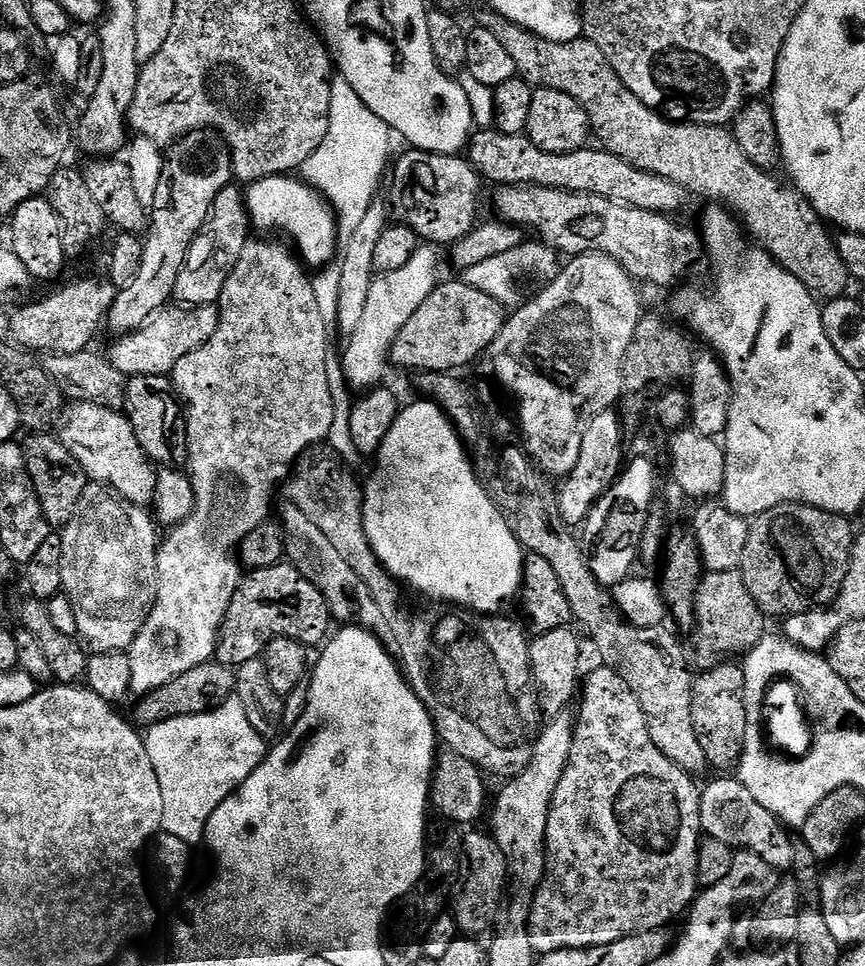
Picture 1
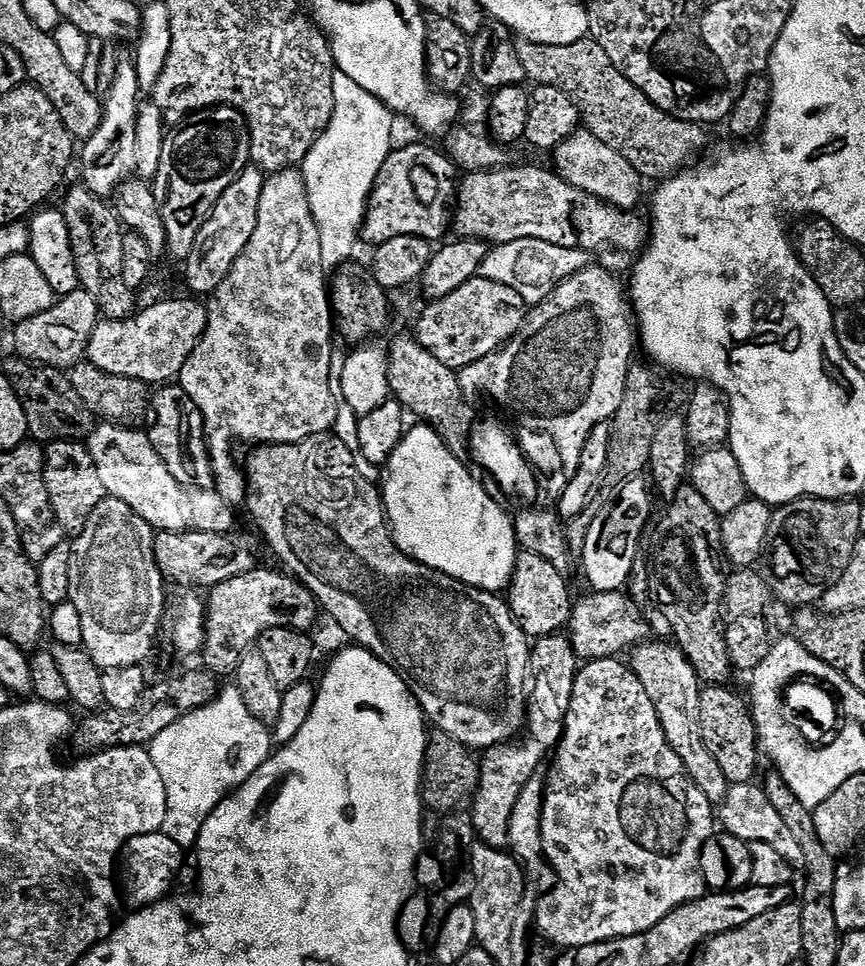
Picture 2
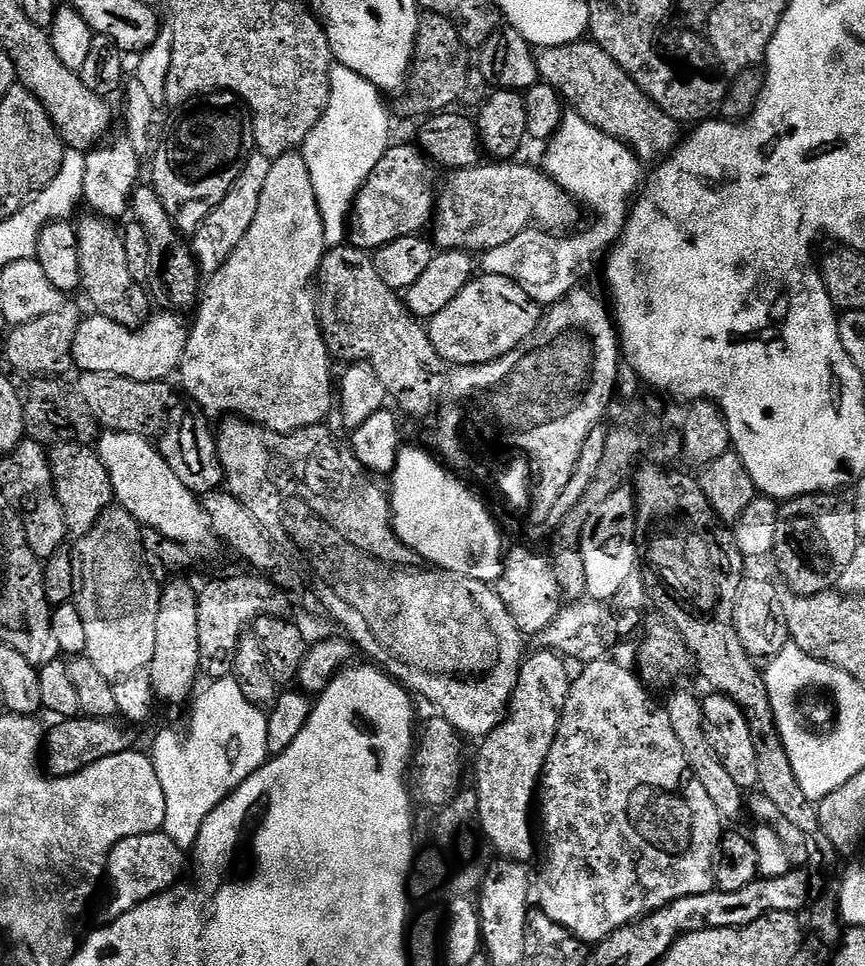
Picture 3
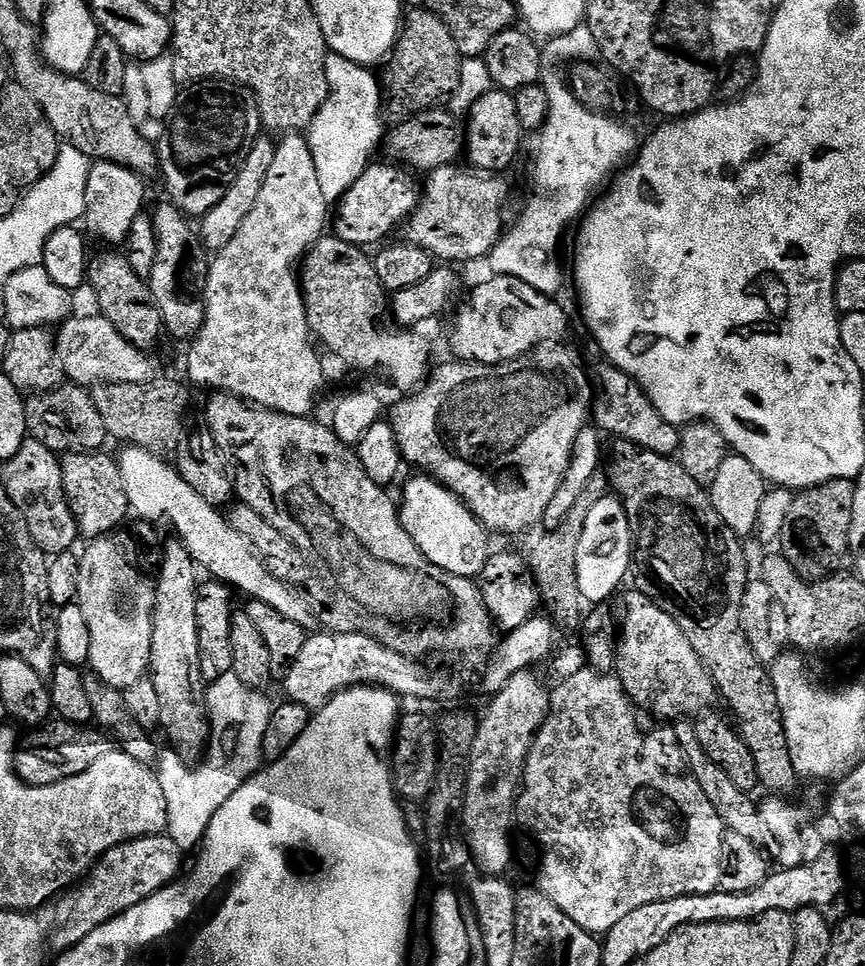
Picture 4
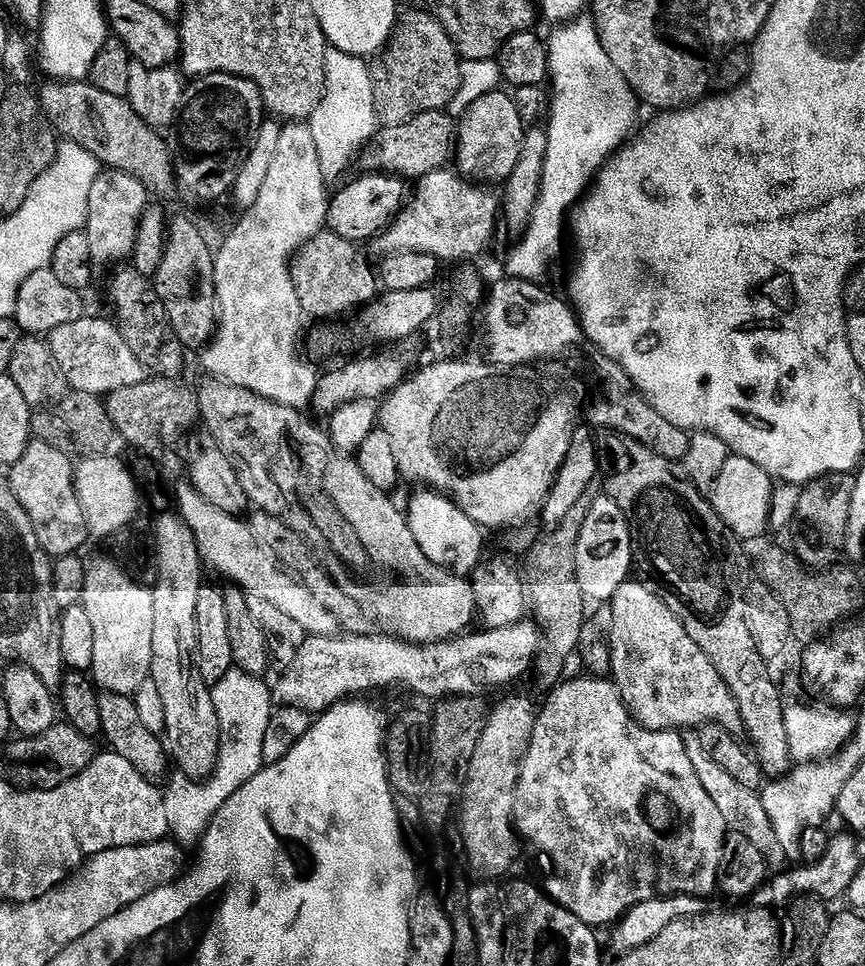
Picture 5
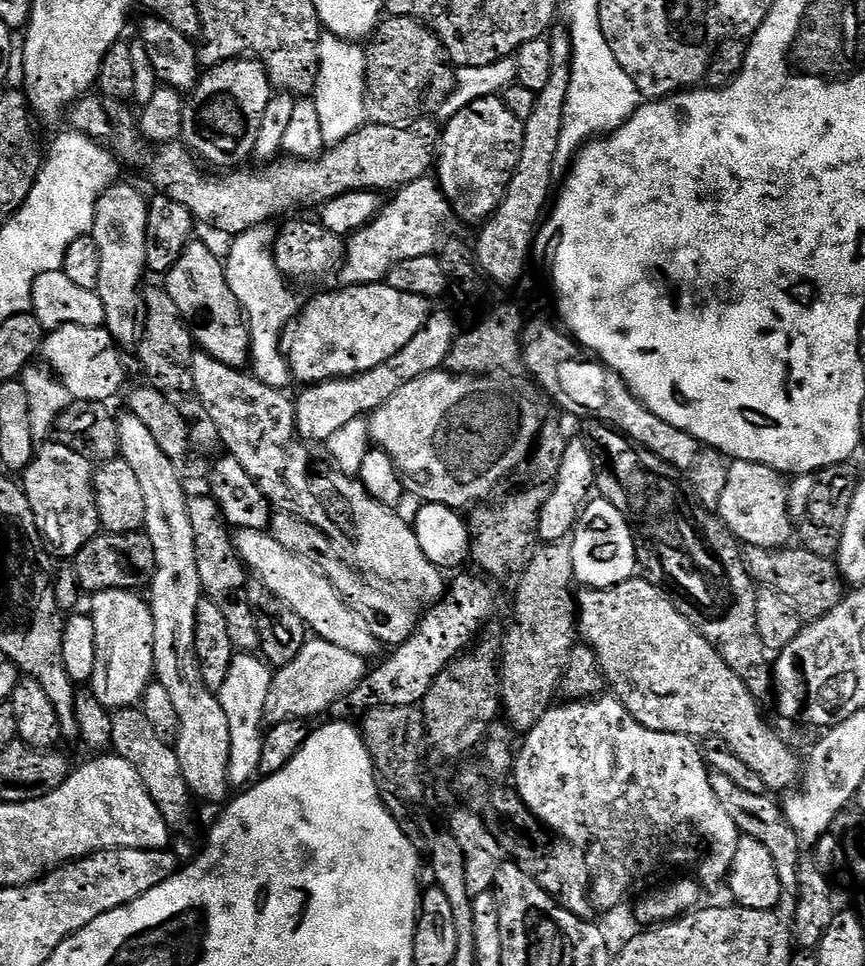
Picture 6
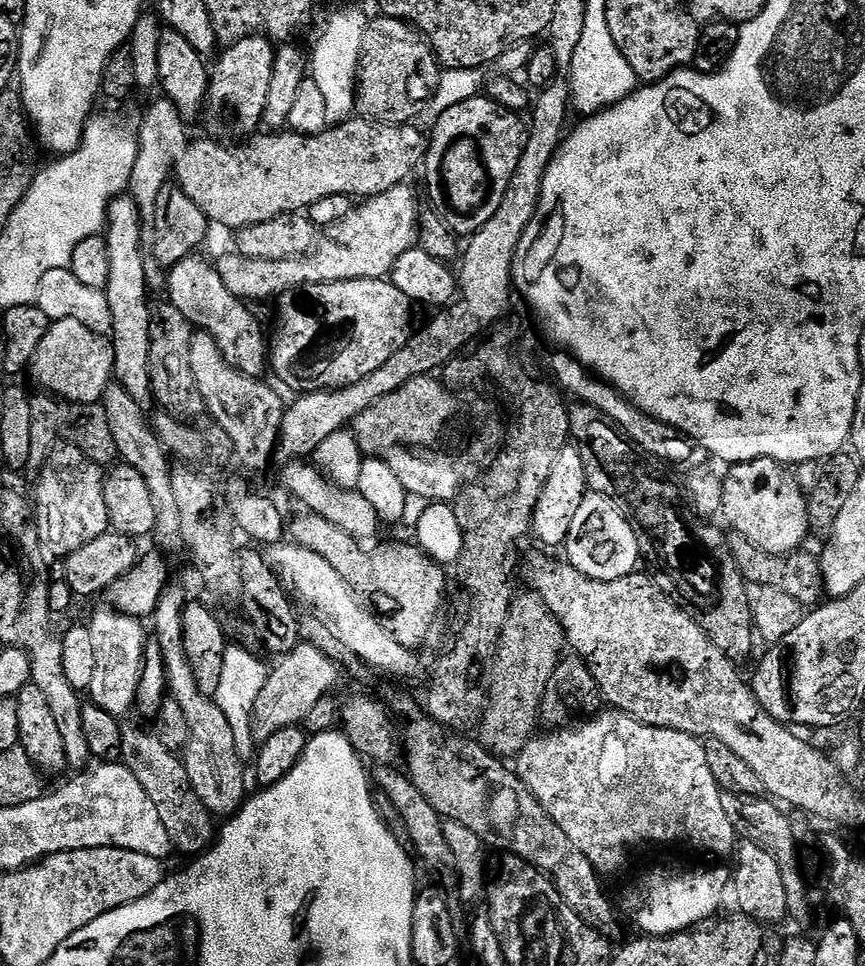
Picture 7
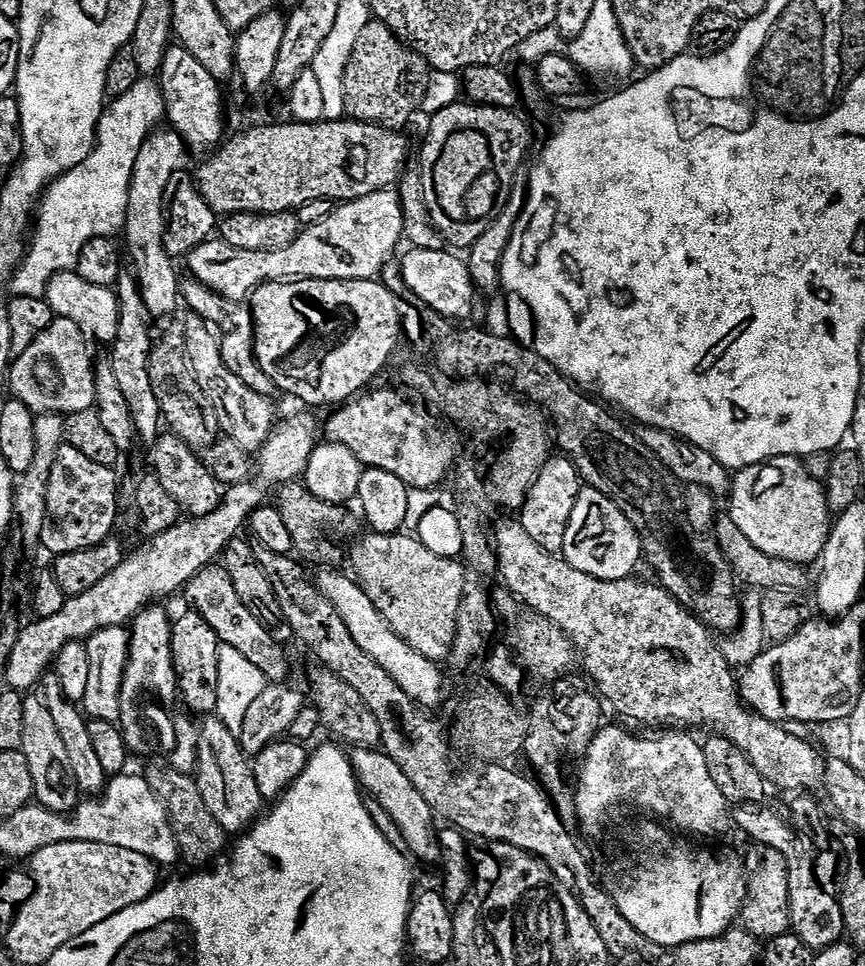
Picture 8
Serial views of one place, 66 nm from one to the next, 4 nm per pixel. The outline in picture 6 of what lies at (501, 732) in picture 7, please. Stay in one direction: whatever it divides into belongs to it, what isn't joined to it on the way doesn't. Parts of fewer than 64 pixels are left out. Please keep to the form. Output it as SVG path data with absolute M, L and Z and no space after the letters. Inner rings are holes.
M567 538L541 543L529 555L518 576L516 621L504 640L504 660L502 656L498 671L503 719L508 719L520 734L527 734L540 721L542 714L553 707L561 691L570 652L578 643L573 570L572 542Z

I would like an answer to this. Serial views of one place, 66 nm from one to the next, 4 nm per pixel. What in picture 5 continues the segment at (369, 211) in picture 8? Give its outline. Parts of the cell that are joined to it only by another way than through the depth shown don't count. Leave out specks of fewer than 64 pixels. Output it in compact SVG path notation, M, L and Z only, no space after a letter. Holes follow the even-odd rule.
M447 167L439 168L436 172L426 174L422 179L415 181L416 197L409 199L396 215L395 220L371 241L370 247L380 252L381 257L389 256L395 252L417 252L430 254L441 262L469 261L478 258L484 252L484 247L492 240L492 234L498 228L498 200L491 196L491 191L475 186L465 177L455 171L448 172Z

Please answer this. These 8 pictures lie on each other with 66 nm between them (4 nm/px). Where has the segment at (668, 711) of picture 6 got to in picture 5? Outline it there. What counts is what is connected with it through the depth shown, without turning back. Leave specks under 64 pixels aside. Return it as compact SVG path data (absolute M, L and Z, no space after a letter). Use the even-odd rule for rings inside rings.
M626 582L612 595L613 614L608 631L608 646L612 652L610 676L632 719L651 732L696 730L706 724L720 724L731 732L743 733L740 706L712 659L686 634L663 595L657 594L647 583L632 583Z

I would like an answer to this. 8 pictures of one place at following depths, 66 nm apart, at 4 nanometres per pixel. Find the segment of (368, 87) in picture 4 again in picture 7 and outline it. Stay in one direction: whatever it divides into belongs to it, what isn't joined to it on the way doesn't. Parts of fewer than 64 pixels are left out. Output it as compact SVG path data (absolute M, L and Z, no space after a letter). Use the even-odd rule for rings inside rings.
M344 8L341 12L334 13L312 56L310 52L310 79L318 82L318 90L322 90L329 125L335 126L353 119L356 112L356 71L360 65L362 34L368 21L369 17L363 16L356 8Z

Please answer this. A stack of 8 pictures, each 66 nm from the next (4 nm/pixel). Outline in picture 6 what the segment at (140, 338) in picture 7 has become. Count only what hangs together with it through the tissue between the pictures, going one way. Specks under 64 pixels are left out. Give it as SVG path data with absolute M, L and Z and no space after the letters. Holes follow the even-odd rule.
M117 182L98 198L94 210L91 235L98 246L98 286L95 292L102 298L103 327L116 339L121 349L135 349L138 344L138 319L142 314L140 279L146 276L146 226L148 200L132 184Z

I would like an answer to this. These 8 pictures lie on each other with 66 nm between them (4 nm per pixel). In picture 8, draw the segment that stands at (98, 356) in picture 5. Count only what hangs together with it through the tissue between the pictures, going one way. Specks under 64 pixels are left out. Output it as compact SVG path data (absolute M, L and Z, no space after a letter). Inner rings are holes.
M53 319L52 325L11 361L6 376L12 383L11 395L21 400L33 414L52 412L55 416L66 417L95 409L97 361L92 360L91 347L88 336L82 334L74 322Z

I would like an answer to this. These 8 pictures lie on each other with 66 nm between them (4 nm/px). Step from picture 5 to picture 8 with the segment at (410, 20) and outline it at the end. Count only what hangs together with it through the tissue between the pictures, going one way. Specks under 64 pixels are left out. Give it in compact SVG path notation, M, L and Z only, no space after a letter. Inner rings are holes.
M372 19L362 30L354 54L346 66L344 111L351 119L380 124L393 130L403 129L412 115L419 113L430 86L433 69L405 41L399 40L388 24Z

